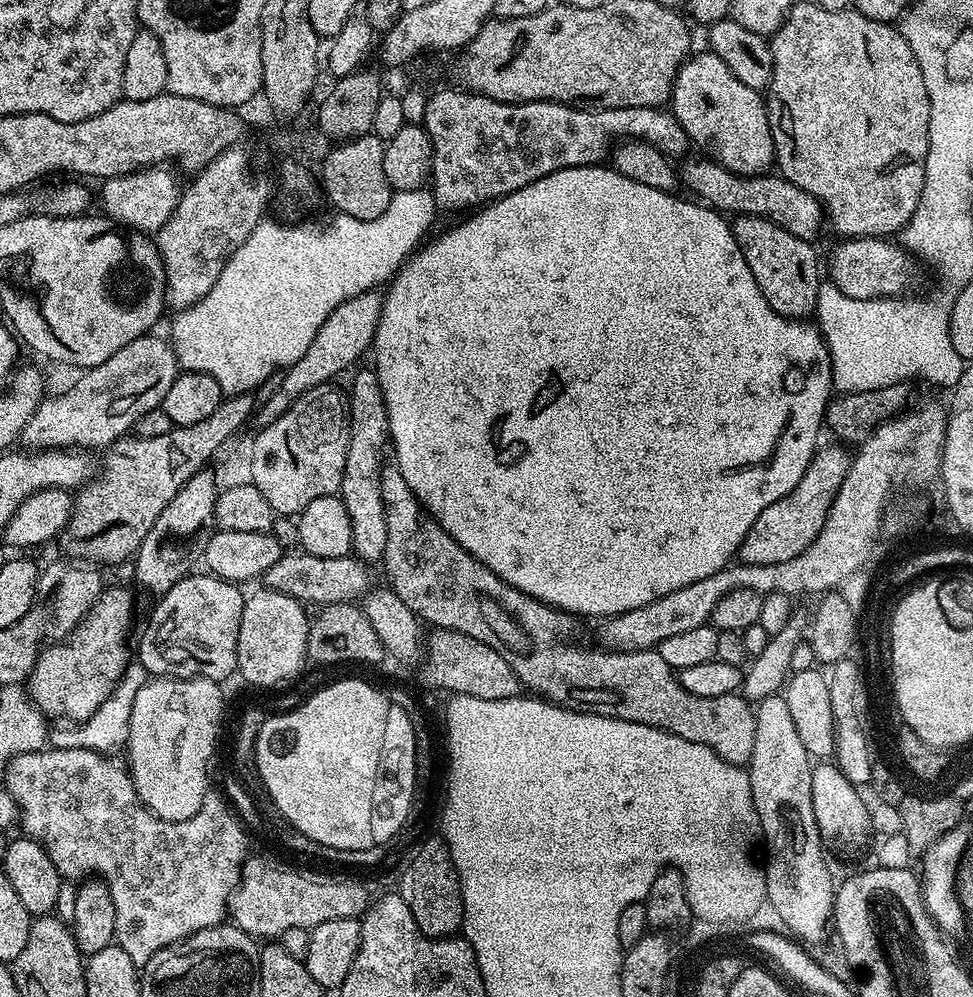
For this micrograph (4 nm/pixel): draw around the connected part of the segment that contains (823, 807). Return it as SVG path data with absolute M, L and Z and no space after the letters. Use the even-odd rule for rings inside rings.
M831 761L817 763L811 774L811 798L820 837L832 851L850 854L862 849L872 838L873 826L869 805L865 804L857 785L850 783L839 767Z

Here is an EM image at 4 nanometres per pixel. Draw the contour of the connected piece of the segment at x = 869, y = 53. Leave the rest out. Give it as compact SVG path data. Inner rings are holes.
M819 2L812 4L793 3L792 8L788 12L788 16L782 22L782 26L770 37L772 46L772 77L766 89L766 107L768 109L768 121L770 122L770 130L772 131L772 141L774 142L774 150L776 151L775 167L778 169L779 175L785 176L790 182L794 182L794 186L798 186L802 190L806 190L806 194L810 194L820 202L821 209L826 213L826 220L832 223L832 228L837 232L840 238L855 238L857 236L874 236L877 238L891 237L891 232L899 233L907 224L908 220L914 214L914 210L918 206L918 198L922 194L922 186L924 185L924 175L926 174L926 158L928 157L928 139L930 138L930 94L926 90L926 82L922 78L922 70L918 66L918 58L914 58L914 50L910 50L910 46L906 42L906 38L900 32L899 27L893 26L891 23L883 20L871 20L866 18L860 12L849 10L847 12L831 12L830 10L822 10Z

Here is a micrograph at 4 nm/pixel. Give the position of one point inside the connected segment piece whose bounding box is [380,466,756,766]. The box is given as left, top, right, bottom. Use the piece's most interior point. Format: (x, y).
(445, 586)

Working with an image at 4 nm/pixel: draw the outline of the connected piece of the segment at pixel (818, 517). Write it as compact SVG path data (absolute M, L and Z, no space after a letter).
M836 444L830 445L829 448L821 447L808 463L798 486L794 486L794 490L790 490L788 496L783 496L778 502L766 506L766 510L758 514L758 522L750 526L746 538L740 543L738 556L743 563L790 562L790 558L798 558L798 554L802 554L815 542L816 536L824 528L828 511L832 508L832 499L836 497L836 492L848 473L849 449Z

